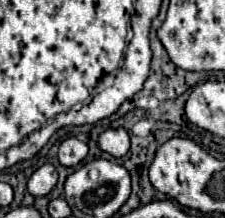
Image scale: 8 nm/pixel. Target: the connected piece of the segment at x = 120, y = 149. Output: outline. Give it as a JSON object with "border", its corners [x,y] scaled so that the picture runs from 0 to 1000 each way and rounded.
{"border":[[[484,587],[440,624],[440,679],[484,697],[511,725],[538,725],[573,697],[573,615],[556,587]]]}

